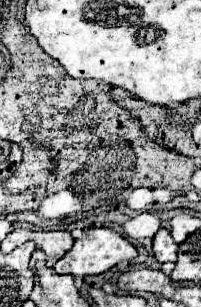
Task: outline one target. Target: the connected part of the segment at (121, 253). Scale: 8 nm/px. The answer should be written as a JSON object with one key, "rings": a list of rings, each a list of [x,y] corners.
{"rings":[[[89,227],[81,239],[55,263],[59,275],[99,275],[121,261],[133,261],[137,249],[119,233],[105,227]]]}

